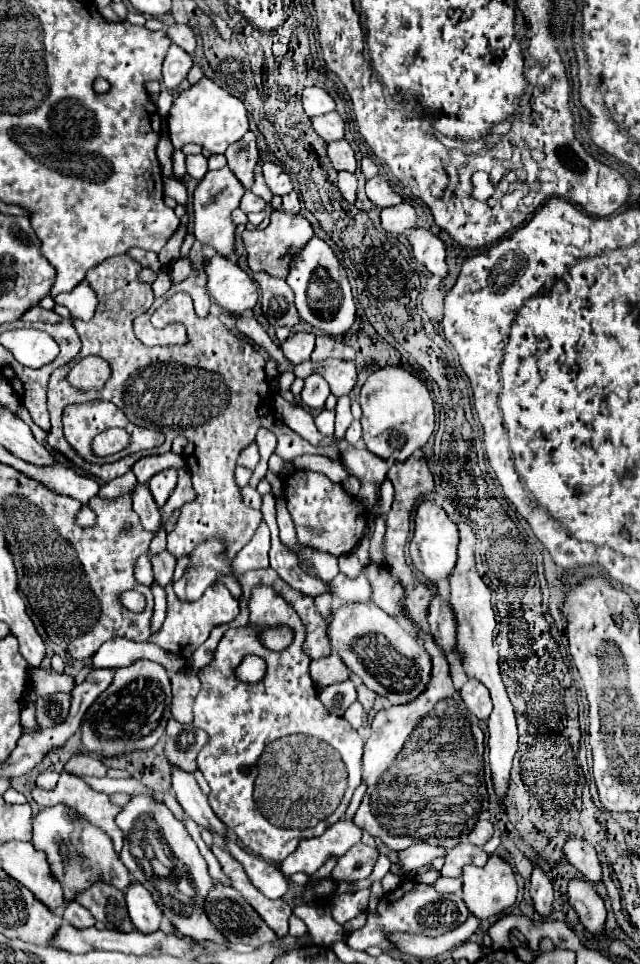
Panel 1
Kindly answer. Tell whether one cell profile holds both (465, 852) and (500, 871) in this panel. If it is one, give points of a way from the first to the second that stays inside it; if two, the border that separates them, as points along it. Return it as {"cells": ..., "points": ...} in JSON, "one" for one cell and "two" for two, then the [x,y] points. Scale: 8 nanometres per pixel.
{"cells":"two","points":[[461,879],[463,869],[466,866],[485,866],[488,863],[489,855]]}

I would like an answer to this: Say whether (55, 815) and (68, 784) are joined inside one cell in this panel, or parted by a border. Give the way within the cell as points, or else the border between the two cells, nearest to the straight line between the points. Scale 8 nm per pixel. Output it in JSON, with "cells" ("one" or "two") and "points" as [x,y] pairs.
{"cells":"two","points":[[41,808],[55,806],[56,804],[66,805],[68,808],[73,808],[73,813],[87,820],[90,827],[105,830],[107,833]]}

